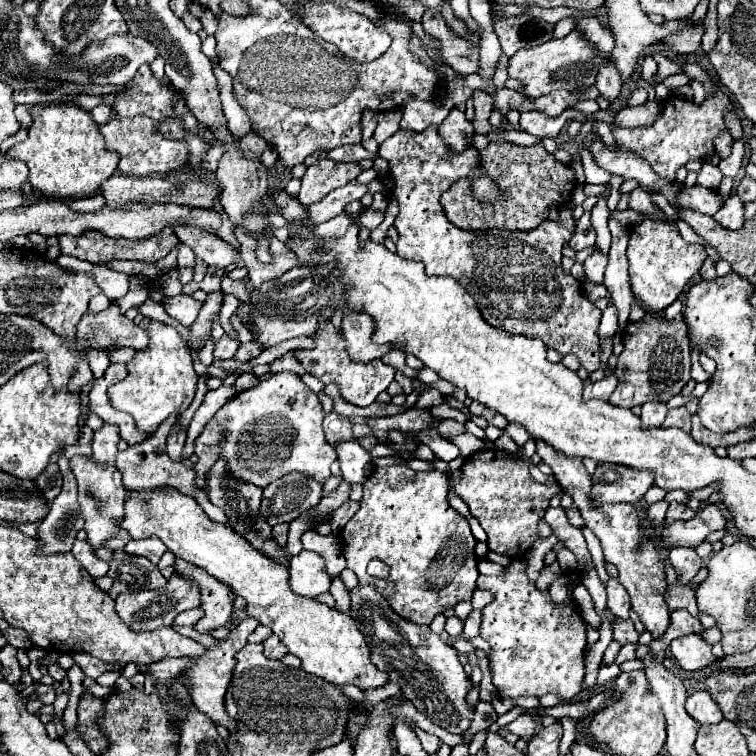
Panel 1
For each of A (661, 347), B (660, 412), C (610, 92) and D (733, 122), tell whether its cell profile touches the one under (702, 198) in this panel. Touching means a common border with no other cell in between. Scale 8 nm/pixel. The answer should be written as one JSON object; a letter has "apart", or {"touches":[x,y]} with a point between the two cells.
{"A":"apart","B":"apart","C":"apart","D":"apart"}

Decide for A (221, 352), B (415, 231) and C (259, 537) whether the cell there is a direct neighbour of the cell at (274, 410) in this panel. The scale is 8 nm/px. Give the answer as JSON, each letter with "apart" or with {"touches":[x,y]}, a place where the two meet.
{"A":"apart","B":"apart","C":{"touches":[229,475]}}

